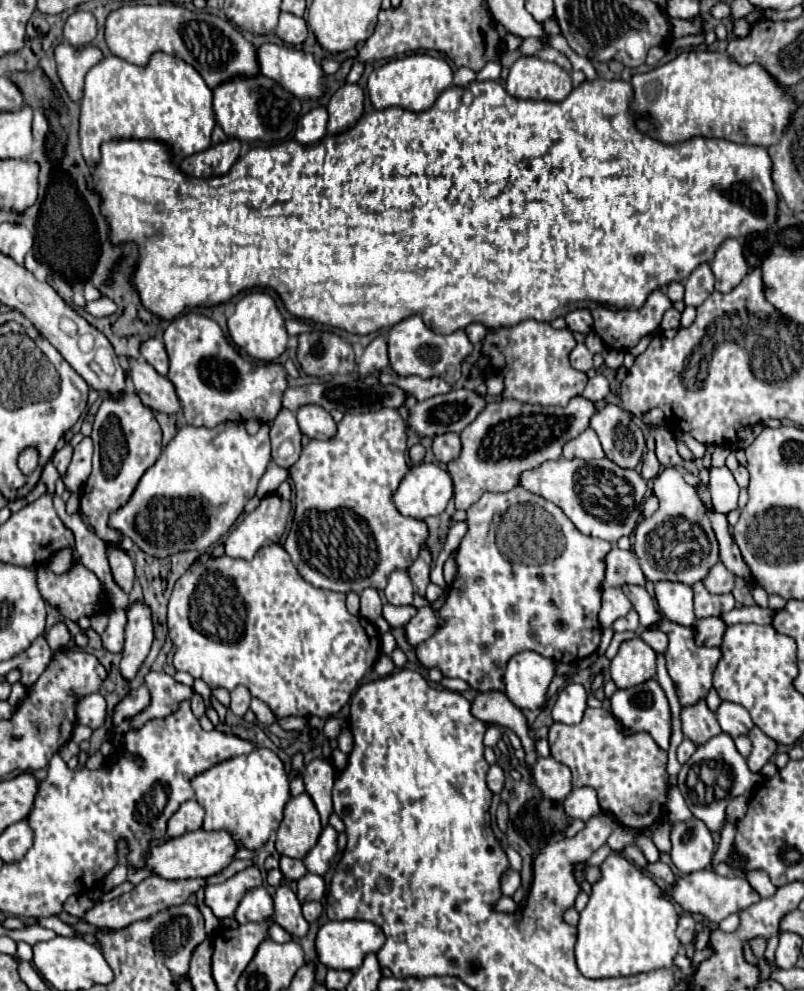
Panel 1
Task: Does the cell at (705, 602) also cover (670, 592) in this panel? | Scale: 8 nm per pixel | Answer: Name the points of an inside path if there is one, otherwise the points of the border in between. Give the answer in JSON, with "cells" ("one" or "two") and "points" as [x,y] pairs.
{"cells":"two","points":[[692,586],[694,591],[693,603],[694,614],[696,619]]}

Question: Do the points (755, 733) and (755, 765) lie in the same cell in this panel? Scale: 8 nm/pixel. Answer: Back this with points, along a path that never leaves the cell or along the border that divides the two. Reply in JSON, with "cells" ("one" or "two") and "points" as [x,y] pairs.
{"cells":"one","points":[[756,752]]}

